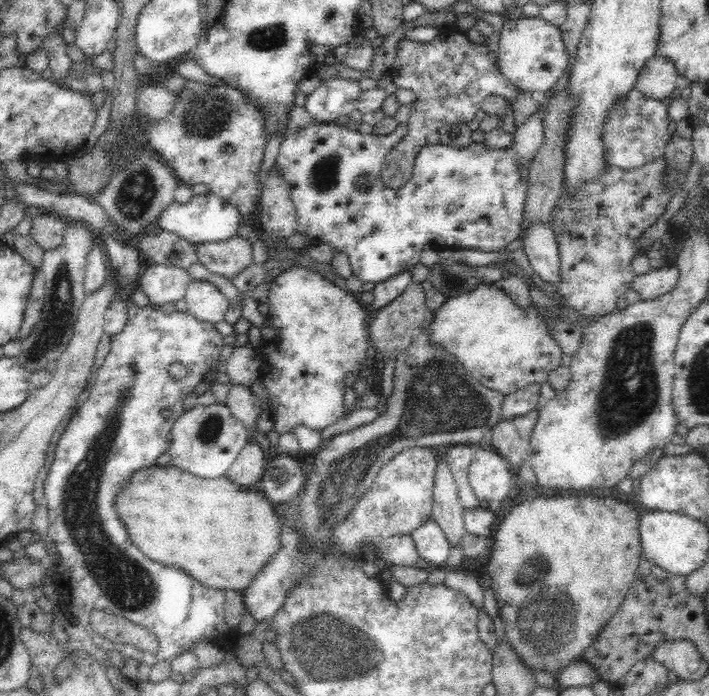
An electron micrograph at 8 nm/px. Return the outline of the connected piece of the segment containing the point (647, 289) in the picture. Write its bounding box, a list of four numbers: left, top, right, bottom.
[630,263,679,301]

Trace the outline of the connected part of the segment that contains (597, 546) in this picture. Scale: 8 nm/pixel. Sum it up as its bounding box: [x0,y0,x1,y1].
[488,495,642,672]

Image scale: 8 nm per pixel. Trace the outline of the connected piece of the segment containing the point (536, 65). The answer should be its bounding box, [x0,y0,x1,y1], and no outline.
[497,17,567,92]

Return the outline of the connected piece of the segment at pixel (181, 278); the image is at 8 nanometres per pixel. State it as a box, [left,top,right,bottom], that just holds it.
[138,263,193,308]

